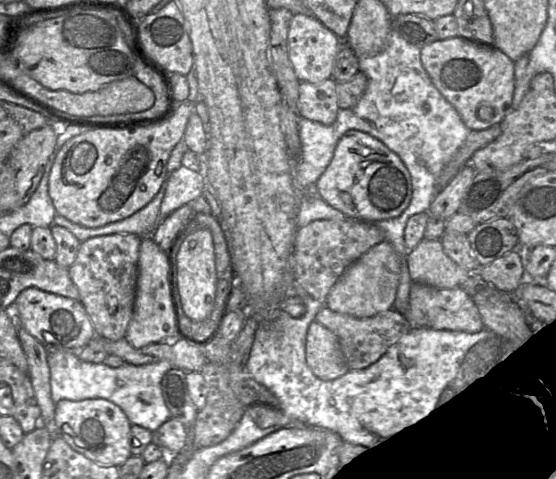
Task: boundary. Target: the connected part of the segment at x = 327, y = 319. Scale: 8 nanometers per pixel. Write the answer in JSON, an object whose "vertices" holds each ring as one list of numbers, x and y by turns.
{"vertices":[[323,306,315,321,330,329,337,337,350,370,362,370,376,363,388,349,409,332,411,326,407,319,394,309,378,313,372,317,357,318,341,314]]}

